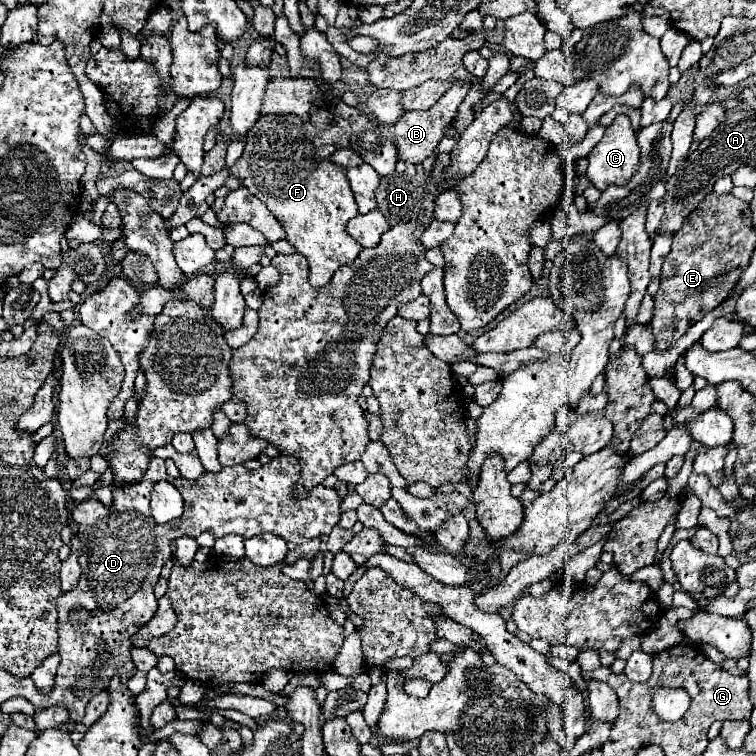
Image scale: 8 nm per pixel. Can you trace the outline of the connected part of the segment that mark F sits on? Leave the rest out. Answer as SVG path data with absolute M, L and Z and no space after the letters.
M312 108L310 120L304 122L296 116L262 116L246 136L246 148L240 160L230 170L220 170L212 176L200 176L190 190L184 192L178 210L166 222L168 228L186 224L196 216L198 206L224 184L228 174L236 174L240 182L258 196L268 210L280 220L286 230L288 242L296 252L304 254L310 262L310 284L324 288L334 272L352 264L362 246L346 234L346 224L358 216L358 206L350 190L346 170L330 162L330 154L346 148L350 138L350 124L336 116L332 108Z

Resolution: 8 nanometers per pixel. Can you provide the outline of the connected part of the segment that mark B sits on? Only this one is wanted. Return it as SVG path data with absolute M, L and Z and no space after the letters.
M458 80L432 108L428 108L428 110L410 110L402 118L396 120L396 124L394 124L394 144L396 144L398 160L420 164L422 160L426 160L432 154L432 150L442 140L444 130L456 118L456 110L460 106L460 102L464 100L466 92L470 90L470 86L472 84L466 82L466 80Z

